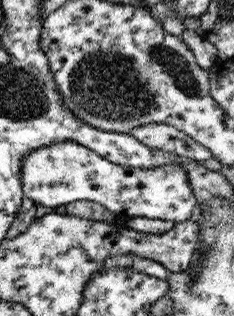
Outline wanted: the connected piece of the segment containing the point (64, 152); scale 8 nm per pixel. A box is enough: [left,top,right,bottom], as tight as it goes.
[21,142,197,222]

